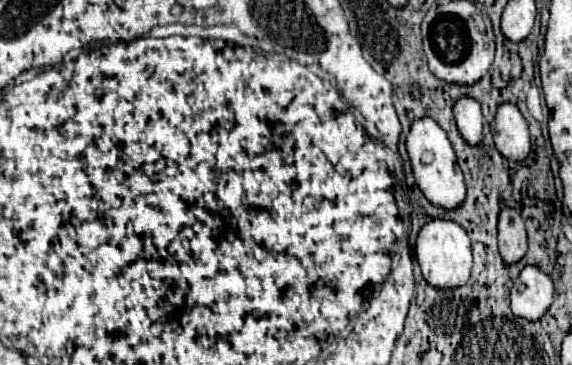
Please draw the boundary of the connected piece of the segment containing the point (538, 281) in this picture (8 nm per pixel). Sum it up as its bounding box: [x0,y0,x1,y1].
[510,266,554,320]

